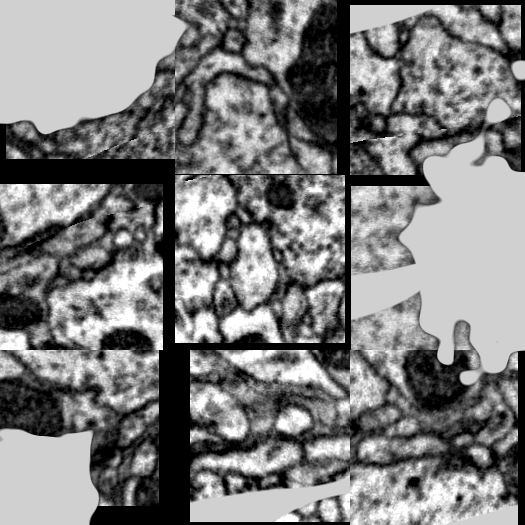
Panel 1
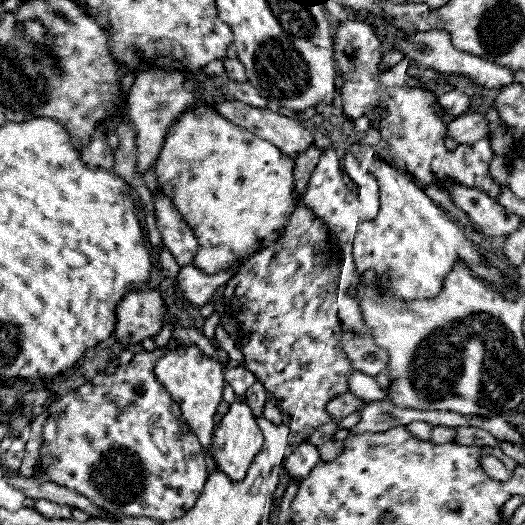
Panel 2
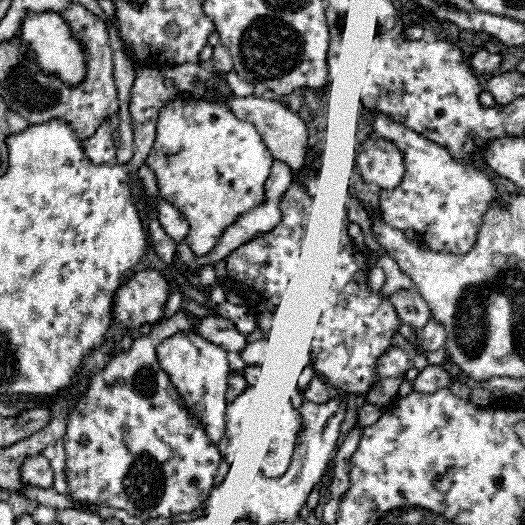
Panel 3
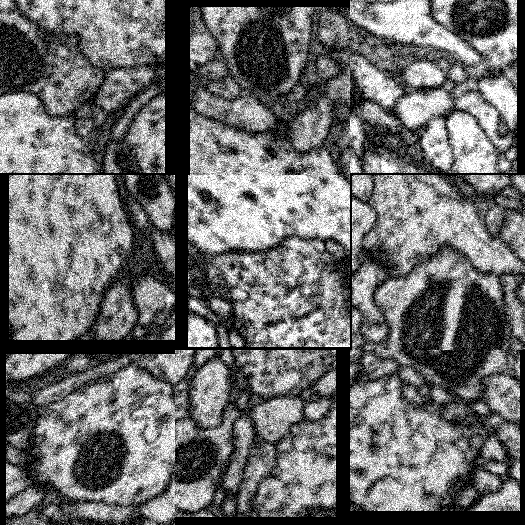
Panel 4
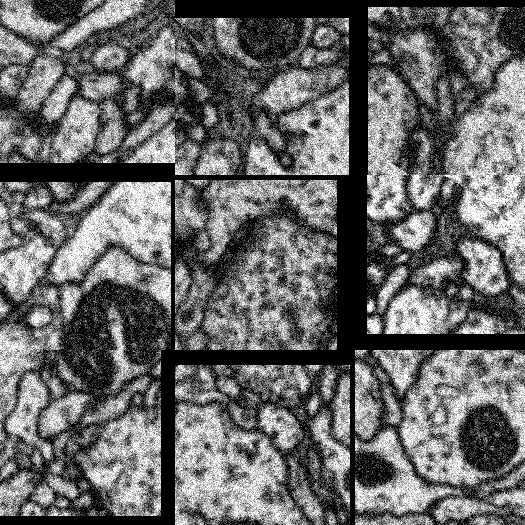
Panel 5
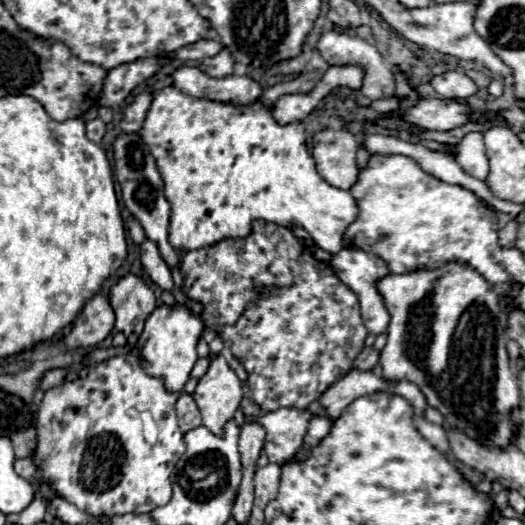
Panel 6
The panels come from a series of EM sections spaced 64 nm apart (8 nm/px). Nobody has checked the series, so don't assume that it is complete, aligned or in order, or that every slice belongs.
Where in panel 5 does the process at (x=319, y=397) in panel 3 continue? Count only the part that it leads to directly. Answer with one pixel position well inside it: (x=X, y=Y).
(x=314, y=403)

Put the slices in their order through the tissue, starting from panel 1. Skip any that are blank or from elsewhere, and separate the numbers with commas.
1, 6, 4, 5, 2, 3

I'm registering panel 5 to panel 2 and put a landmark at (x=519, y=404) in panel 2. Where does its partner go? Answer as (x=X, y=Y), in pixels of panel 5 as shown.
(x=65, y=370)

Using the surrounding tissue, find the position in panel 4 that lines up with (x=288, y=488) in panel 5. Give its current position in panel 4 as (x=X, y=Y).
(x=271, y=466)

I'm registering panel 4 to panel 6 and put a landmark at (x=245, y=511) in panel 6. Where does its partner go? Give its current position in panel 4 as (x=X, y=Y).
(x=235, y=493)

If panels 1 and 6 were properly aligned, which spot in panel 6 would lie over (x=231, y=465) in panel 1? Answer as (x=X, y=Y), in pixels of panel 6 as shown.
(x=365, y=124)

